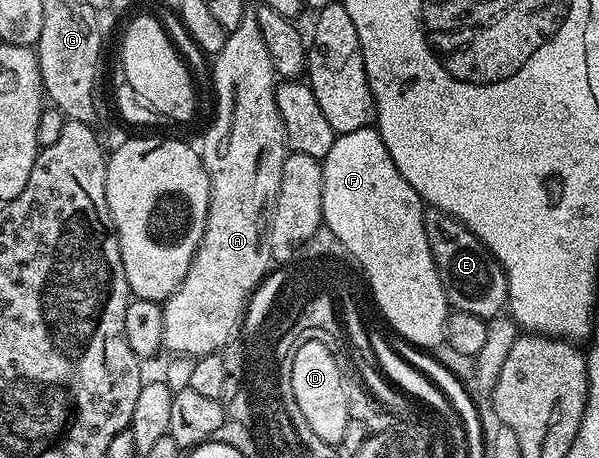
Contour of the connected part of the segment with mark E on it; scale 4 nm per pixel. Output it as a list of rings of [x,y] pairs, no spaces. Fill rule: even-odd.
[[[429,208],[422,213],[421,219],[450,307],[459,312],[471,312],[471,316],[486,320],[500,315],[509,301],[509,289],[503,268],[493,259],[493,253],[478,240],[475,232],[447,212]]]

